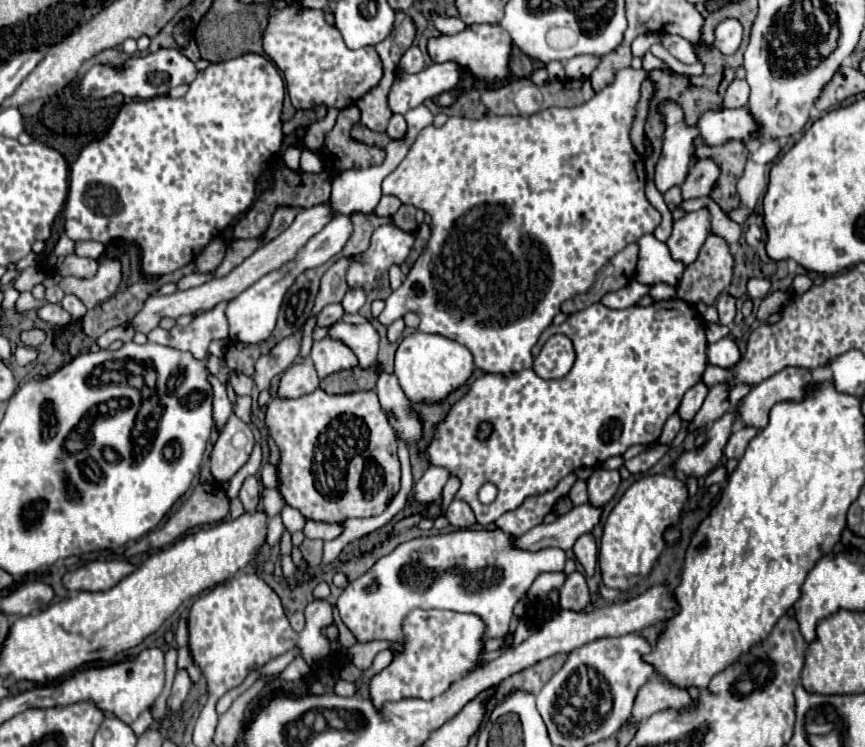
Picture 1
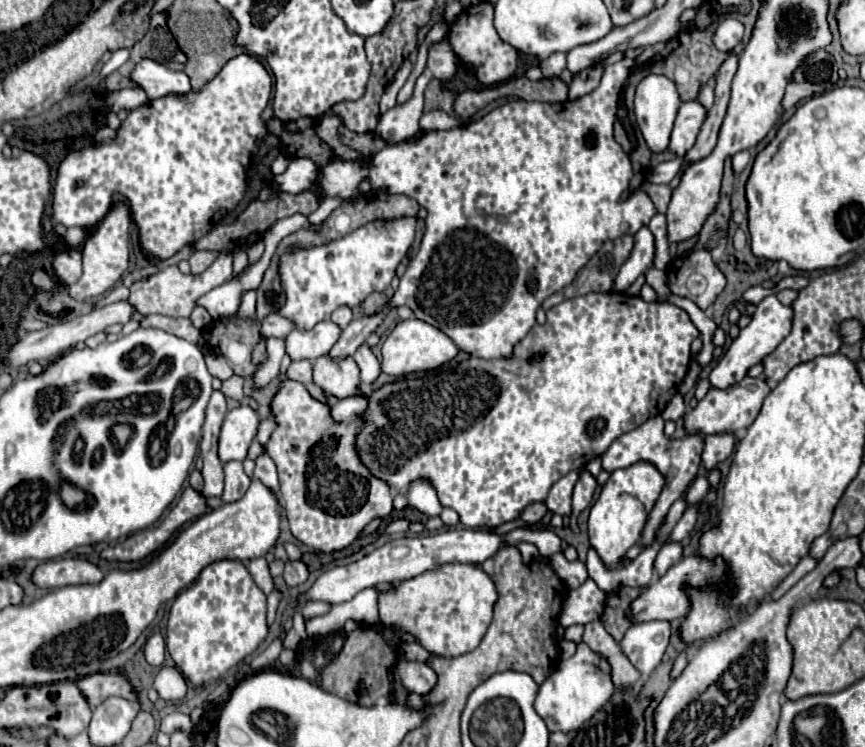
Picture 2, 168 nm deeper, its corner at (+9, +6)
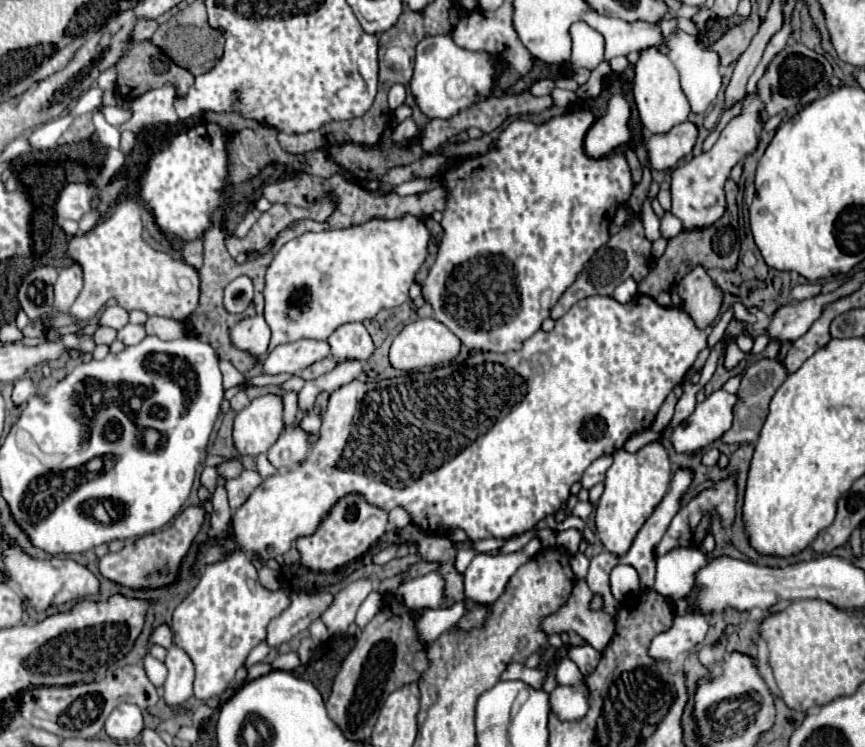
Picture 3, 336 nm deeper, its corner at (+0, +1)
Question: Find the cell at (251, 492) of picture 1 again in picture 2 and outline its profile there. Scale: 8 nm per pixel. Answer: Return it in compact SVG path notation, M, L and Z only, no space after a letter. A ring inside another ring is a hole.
M226 462L224 464L224 472L226 472L226 480L224 480L224 494L222 500L224 502L236 502L244 496L246 488L250 486L250 478L242 468L242 462Z

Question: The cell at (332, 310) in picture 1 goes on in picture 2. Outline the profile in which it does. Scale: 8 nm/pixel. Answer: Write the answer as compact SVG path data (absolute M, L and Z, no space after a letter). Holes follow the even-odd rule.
M268 314L264 320L262 320L262 326L260 326L260 334L264 338L268 336L276 336L276 338L282 338L286 336L286 332L294 330L294 324L286 324L286 320L282 320L282 316L278 314Z

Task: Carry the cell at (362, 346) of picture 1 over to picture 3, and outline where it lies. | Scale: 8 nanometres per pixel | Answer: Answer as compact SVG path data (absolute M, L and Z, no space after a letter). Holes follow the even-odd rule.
M299 339L275 347L273 353L263 361L263 367L267 375L277 375L277 373L295 375L297 371L303 371L305 367L329 355L331 355L331 347L327 345L327 341Z

